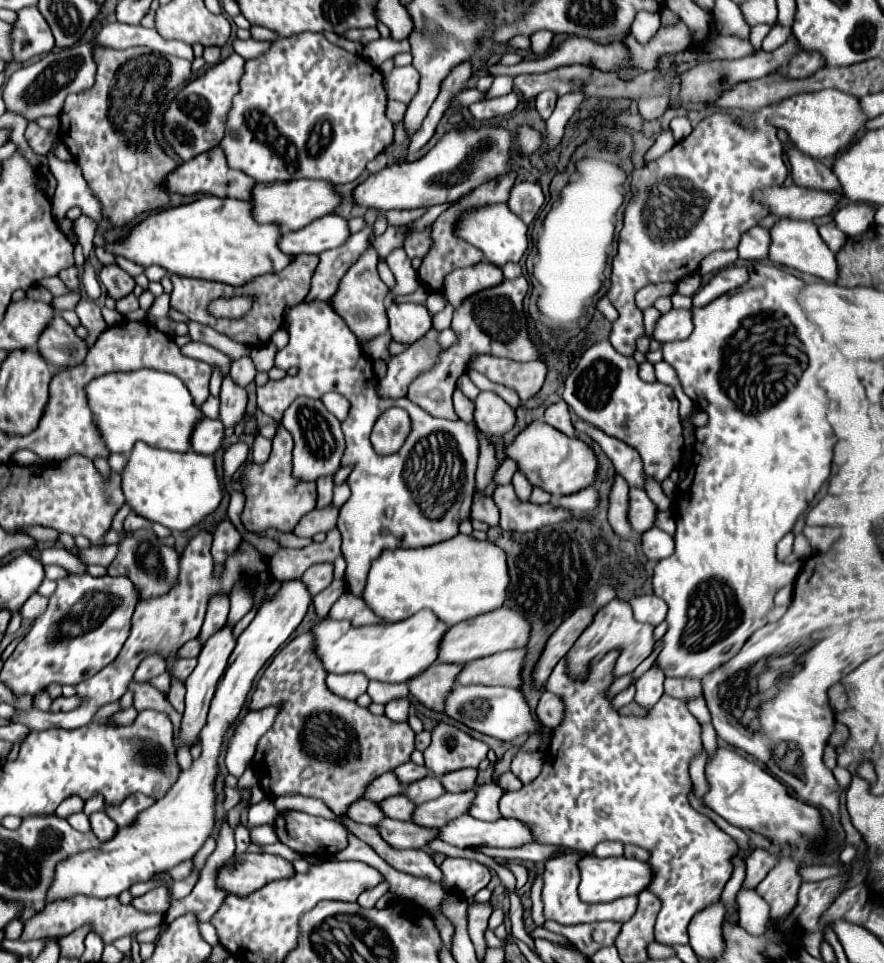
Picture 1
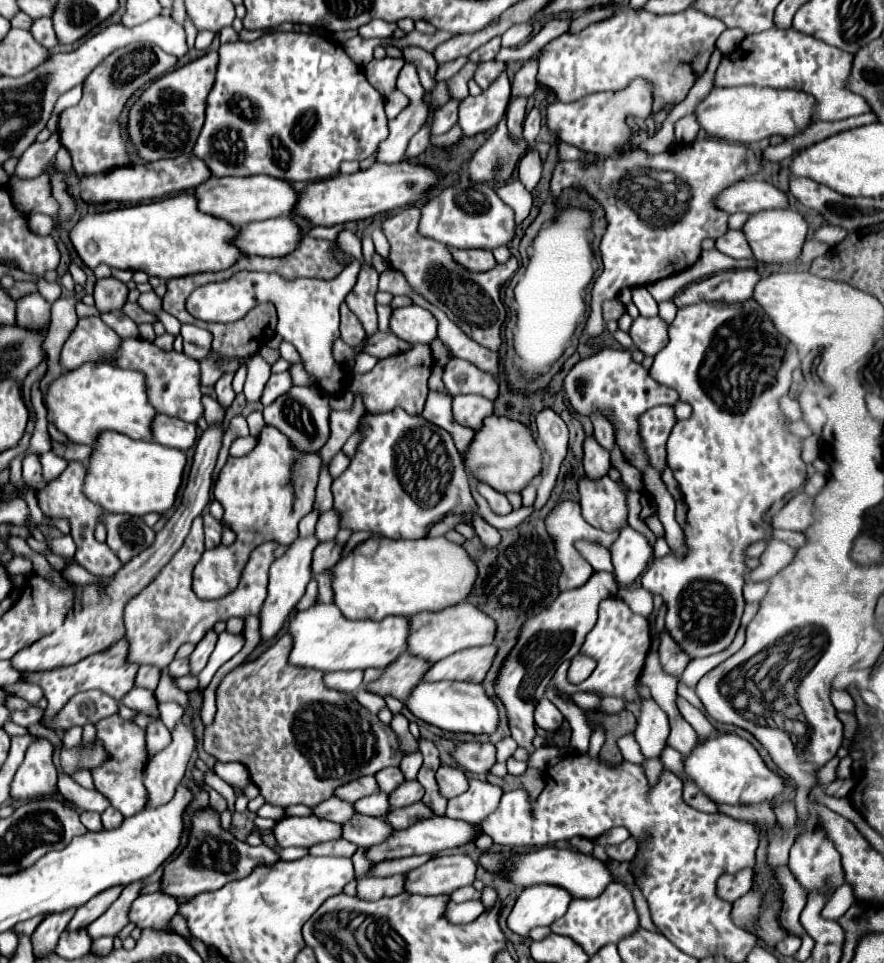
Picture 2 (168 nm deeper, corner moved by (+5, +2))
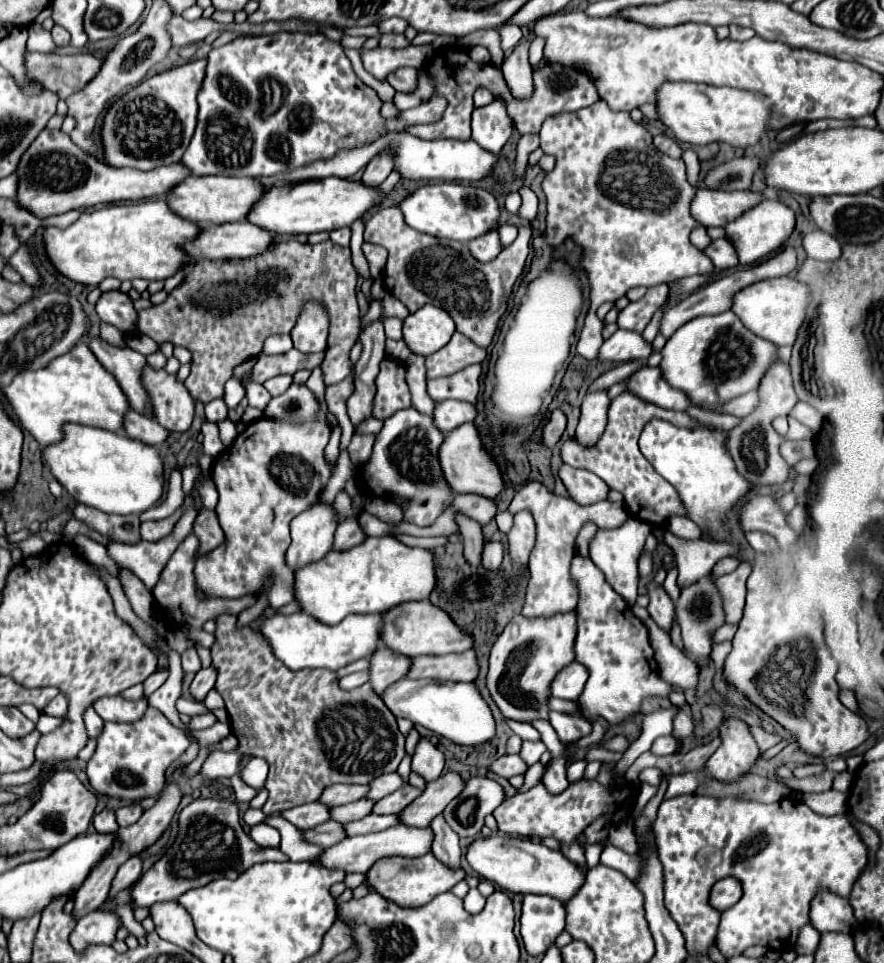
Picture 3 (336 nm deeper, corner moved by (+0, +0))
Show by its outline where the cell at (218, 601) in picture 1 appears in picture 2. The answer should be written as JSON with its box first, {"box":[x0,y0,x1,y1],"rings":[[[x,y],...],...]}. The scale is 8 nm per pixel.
{"box":[189,629,217,675],"rings":[[[209,629],[205,633],[205,637],[197,643],[195,651],[189,657],[189,661],[191,661],[191,675],[199,675],[199,671],[205,667],[209,655],[211,655],[215,643],[217,643],[217,633],[215,633],[215,629]]]}

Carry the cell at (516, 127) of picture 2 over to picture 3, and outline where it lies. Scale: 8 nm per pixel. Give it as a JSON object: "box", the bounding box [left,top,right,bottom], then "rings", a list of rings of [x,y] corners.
{"box":[502,39,532,99],"rings":[[[522,39],[502,63],[504,79],[512,95],[518,99],[528,99],[532,91],[532,65],[528,63],[528,47],[530,39]]]}

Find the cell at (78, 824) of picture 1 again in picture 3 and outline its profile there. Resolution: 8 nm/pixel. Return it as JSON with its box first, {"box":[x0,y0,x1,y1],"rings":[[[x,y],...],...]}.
{"box":[92,809,118,833],"rings":[[[104,809],[104,811],[96,813],[92,823],[94,823],[94,827],[96,827],[98,833],[114,833],[114,831],[118,831],[116,815],[114,815],[114,811],[110,811],[110,809]]]}

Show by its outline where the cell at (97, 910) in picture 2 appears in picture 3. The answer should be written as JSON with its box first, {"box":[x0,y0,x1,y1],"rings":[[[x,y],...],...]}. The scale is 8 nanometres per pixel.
{"box":[110,855,144,895],"rings":[[[140,855],[130,857],[130,859],[118,869],[118,873],[116,873],[116,877],[114,877],[114,883],[112,883],[110,895],[118,893],[118,891],[122,891],[122,889],[128,889],[128,887],[140,877],[142,867],[144,867],[144,861],[142,861]]]}

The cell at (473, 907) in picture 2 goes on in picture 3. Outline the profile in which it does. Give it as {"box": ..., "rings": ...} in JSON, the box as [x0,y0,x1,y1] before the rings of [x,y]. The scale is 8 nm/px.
{"box":[466,889,486,913],"rings":[[[470,889],[468,895],[466,895],[466,911],[470,913],[480,913],[482,907],[484,907],[486,899],[478,893],[478,889]]]}

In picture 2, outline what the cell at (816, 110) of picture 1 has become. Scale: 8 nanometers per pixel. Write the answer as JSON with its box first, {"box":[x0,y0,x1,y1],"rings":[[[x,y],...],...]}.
{"box":[697,87,817,145],"rings":[[[721,87],[713,89],[709,97],[697,107],[697,123],[715,137],[723,137],[727,141],[739,141],[745,145],[757,143],[765,137],[781,135],[785,139],[793,139],[803,133],[813,123],[813,109],[817,101],[813,95],[793,89],[771,89],[771,87]]]}

